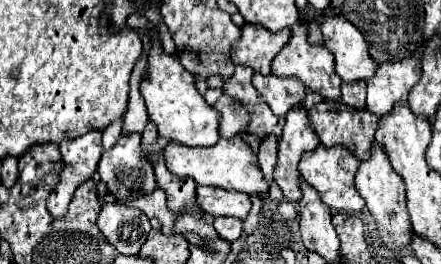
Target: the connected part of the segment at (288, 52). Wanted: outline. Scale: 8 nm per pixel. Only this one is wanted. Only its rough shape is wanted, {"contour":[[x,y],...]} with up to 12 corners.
{"contour":[[304,22],[272,60],[272,74],[340,100],[340,76],[324,44],[308,40]]}

